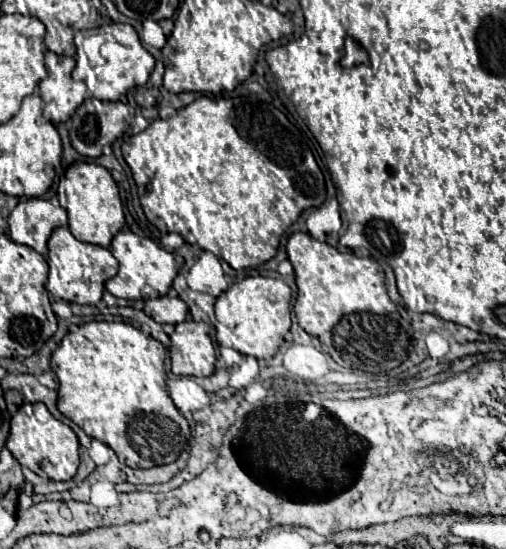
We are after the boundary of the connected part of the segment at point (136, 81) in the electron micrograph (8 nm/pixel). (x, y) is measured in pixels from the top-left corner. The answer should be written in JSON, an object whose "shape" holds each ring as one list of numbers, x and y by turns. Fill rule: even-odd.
{"shape":[[108,24,102,26,100,32,104,32,108,38,106,42,106,56,104,56,104,64,100,66,92,66,88,56,84,54,82,48,82,40,78,38,78,54,76,54,76,68,72,72,74,80,82,80,88,90,92,92,92,96,96,96,98,100,118,100,122,94,126,94,130,88,134,86,142,86,148,82,152,70,154,70,154,56,140,44,136,30,130,24]]}

